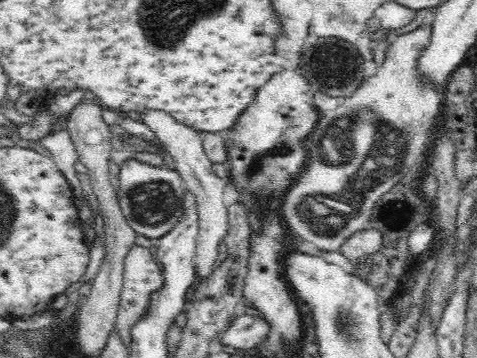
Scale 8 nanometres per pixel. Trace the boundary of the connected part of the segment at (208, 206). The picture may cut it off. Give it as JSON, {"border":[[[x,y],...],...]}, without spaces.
{"border":[[[146,111],[141,116],[136,114],[137,119],[143,120],[144,124],[154,132],[156,139],[164,144],[164,150],[174,158],[174,164],[178,168],[185,187],[193,193],[198,204],[198,226],[197,249],[195,254],[195,265],[197,276],[206,278],[216,270],[214,262],[218,259],[218,246],[228,234],[228,209],[224,203],[224,180],[220,179],[212,166],[213,162],[208,158],[203,147],[201,133],[178,122],[175,118],[164,111]]]}

